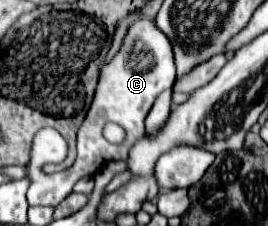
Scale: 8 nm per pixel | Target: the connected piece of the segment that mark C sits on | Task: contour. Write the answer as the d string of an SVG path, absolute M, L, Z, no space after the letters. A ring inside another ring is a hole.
M134 20L130 24L130 30L128 30L122 50L106 66L102 66L100 82L98 82L98 88L94 94L94 104L90 106L90 112L86 114L86 120L82 122L82 128L78 130L76 162L70 168L56 172L56 174L44 174L42 166L30 164L32 184L28 190L28 198L32 196L34 204L58 206L72 192L72 186L80 178L94 176L98 172L98 168L106 162L126 160L130 148L144 136L144 120L146 120L152 104L164 90L172 88L174 78L176 78L174 56L172 56L172 48L170 48L170 42L166 40L166 36L162 36L162 32L158 32L158 28L154 28L154 22ZM106 122L116 122L116 124L124 126L124 130L126 130L124 144L114 146L102 136L102 128Z

